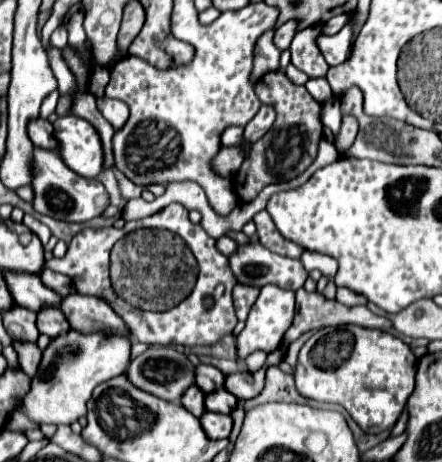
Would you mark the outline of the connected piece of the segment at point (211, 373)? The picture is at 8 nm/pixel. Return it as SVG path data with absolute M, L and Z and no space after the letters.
M198 365L194 369L194 385L198 389L202 389L204 393L210 393L214 389L220 389L222 387L222 381L224 381L222 371L218 371L212 365Z

